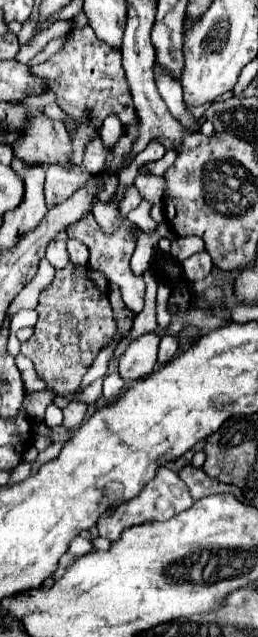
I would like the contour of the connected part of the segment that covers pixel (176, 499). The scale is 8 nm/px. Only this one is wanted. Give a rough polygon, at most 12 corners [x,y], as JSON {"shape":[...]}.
{"shape":[[159,467],[137,497],[101,515],[101,537],[167,521],[193,499],[179,475]]}

